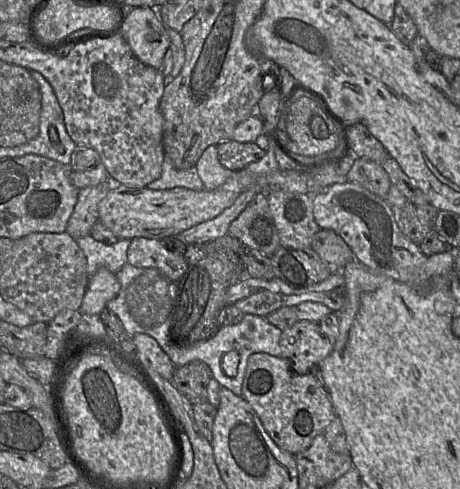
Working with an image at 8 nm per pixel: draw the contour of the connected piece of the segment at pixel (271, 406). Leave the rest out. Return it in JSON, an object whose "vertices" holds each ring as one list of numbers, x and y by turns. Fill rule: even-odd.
{"vertices":[[264,352,253,353,248,358,248,365,242,384,242,397,254,409,277,446,293,455,307,450,314,438,319,434,324,434,328,425,336,417,329,393,323,385,323,381,318,381,311,372,299,375,291,368,289,361,286,359]]}

